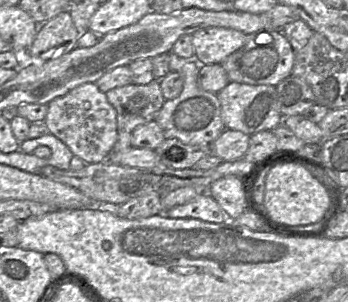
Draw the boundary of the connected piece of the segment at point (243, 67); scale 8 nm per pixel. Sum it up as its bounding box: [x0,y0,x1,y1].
[221,30,294,86]

